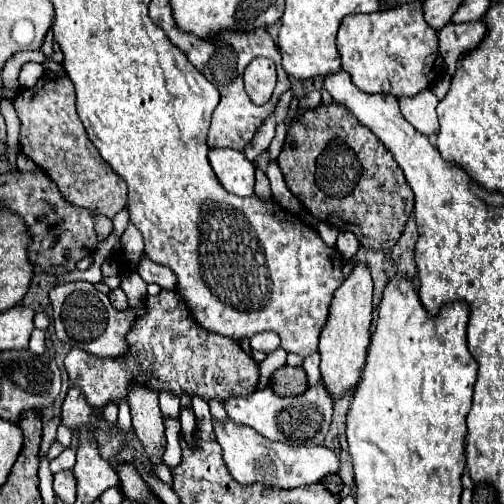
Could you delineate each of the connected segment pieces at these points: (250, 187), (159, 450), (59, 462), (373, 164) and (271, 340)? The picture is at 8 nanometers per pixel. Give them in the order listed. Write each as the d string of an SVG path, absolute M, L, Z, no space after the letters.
M212 148L210 164L220 184L236 196L254 196L254 164L234 148Z
M134 384L128 390L128 404L132 410L132 426L144 444L148 460L154 464L162 460L166 448L162 412L158 406L158 394L144 384Z
M67 448L50 462L50 470L53 474L63 471L72 470L76 462L76 450L74 448Z
M342 104L318 106L288 130L278 166L288 190L318 220L352 232L364 248L390 250L414 210L414 192L384 144Z
M270 330L268 332L260 332L260 334L254 334L250 338L250 346L254 350L270 354L270 352L274 352L280 346L280 338L276 336L276 332L270 332Z

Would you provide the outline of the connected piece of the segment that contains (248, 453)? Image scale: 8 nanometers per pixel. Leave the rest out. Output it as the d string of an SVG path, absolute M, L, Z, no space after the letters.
M212 418L212 426L216 440L222 446L224 462L234 480L238 480L240 484L262 482L266 486L276 486L276 488L298 488L316 484L324 476L336 474L340 470L340 460L336 452L332 452L326 446L290 446L282 442L272 442L254 432L252 428L236 424L232 420L222 424Z

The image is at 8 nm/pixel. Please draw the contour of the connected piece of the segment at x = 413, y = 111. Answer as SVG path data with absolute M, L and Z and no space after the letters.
M424 90L416 96L402 96L398 98L404 118L424 136L432 136L438 132L438 118L436 118L436 106L438 96L432 90Z

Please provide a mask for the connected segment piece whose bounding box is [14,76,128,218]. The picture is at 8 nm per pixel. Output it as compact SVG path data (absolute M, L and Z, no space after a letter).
M42 76L32 88L20 90L14 98L14 108L20 118L20 150L54 180L60 194L74 206L114 218L126 208L126 182L110 168L86 136L74 100L74 84L68 76L54 80Z

